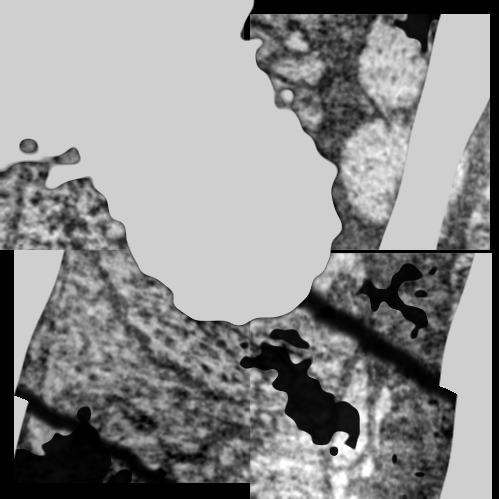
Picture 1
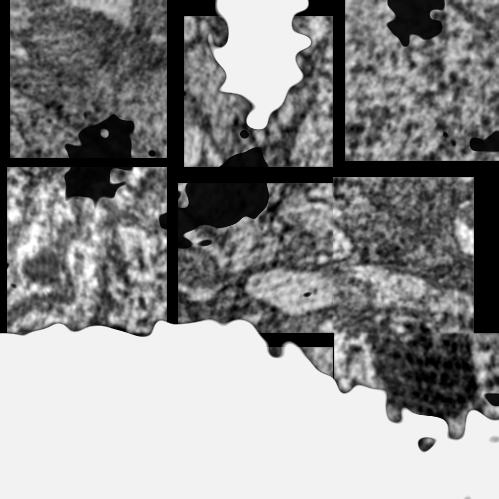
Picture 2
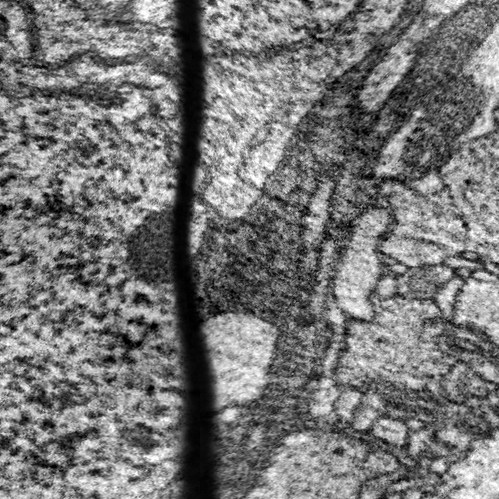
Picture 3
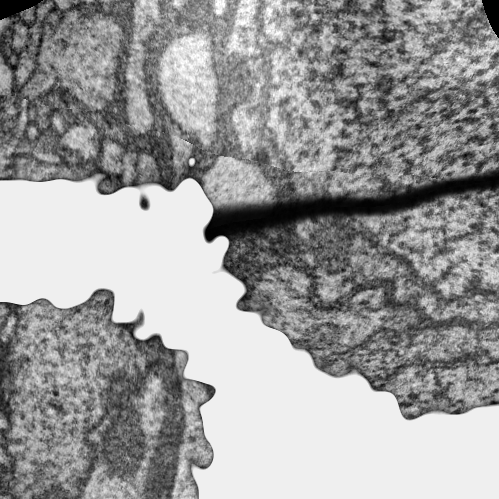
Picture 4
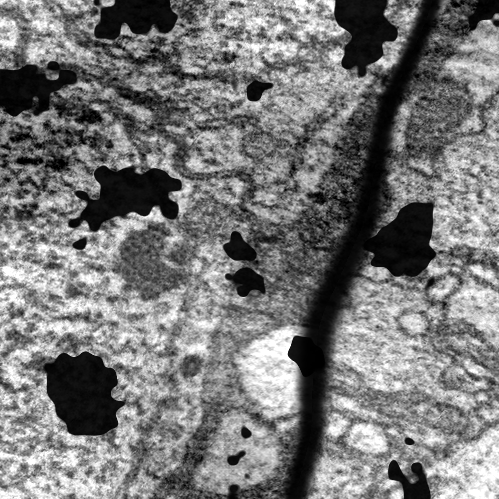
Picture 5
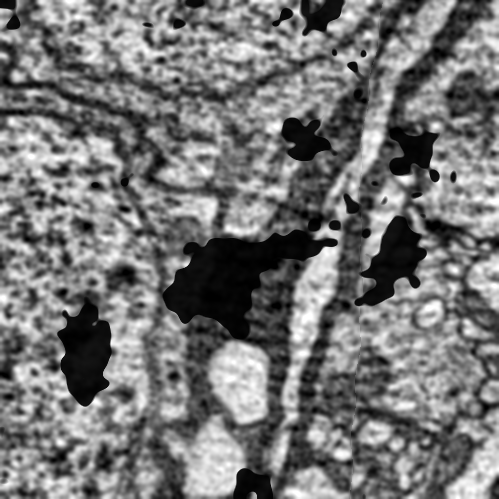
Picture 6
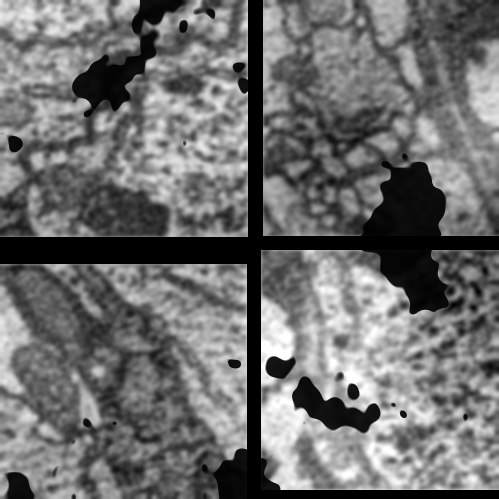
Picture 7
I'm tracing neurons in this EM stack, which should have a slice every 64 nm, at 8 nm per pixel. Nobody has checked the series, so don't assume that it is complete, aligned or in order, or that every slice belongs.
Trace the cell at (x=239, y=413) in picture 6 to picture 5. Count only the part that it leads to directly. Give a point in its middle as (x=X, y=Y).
(x=287, y=368)

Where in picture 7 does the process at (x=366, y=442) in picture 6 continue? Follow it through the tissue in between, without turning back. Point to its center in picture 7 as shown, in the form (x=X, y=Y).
(x=360, y=157)

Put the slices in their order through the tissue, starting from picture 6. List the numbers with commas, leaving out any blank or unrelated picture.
6, 4, 5, 3, 7, 1, 2

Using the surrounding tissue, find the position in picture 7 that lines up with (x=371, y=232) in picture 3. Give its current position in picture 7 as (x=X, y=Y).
(x=104, y=475)

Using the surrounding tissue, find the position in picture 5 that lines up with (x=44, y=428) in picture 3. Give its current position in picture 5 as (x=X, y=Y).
(x=31, y=425)

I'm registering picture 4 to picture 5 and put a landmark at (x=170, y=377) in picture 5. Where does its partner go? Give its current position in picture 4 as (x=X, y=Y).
(x=270, y=140)

